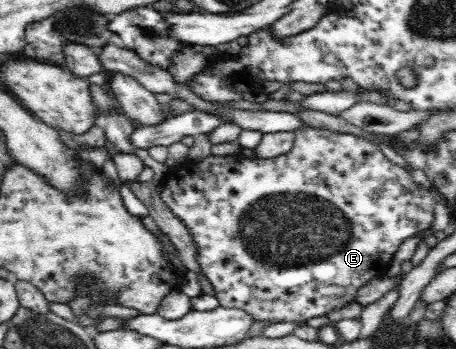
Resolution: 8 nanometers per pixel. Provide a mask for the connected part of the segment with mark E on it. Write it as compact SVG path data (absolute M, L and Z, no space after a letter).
M307 125L294 131L293 147L288 154L274 158L250 158L240 155L233 159L228 155L210 155L198 162L187 160L171 169L165 185L159 190L162 201L186 225L190 239L194 241L196 247L196 263L200 265L200 274L208 278L219 306L244 310L256 321L274 320L274 322L310 320L316 316L324 316L335 308L344 308L353 302L358 288L368 284L372 278L386 276L398 246L406 238L432 226L434 209L438 204L433 189L423 188L414 181L410 172L392 163L373 141L352 133L318 129Z

